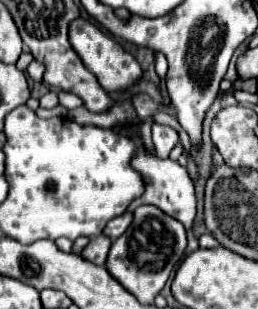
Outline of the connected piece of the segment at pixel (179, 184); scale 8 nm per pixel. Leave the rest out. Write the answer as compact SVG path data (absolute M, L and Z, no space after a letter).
M135 138L135 144L137 144L139 152L133 158L133 168L145 178L145 194L141 198L134 200L127 208L127 212L133 212L142 204L150 204L161 208L165 214L179 220L187 230L191 230L195 214L197 214L197 208L195 208L197 200L195 200L195 192L193 192L193 182L191 182L187 170L183 166L179 166L179 162L159 160L155 154L145 152L139 138Z

